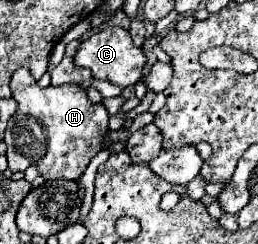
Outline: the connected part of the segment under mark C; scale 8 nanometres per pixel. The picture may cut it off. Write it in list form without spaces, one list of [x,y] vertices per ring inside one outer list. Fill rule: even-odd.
[[[108,27],[108,29],[102,29],[98,33],[92,33],[90,37],[86,37],[80,43],[80,47],[74,55],[74,63],[78,67],[90,69],[96,79],[104,79],[104,81],[110,81],[110,83],[120,85],[120,87],[134,87],[142,79],[142,69],[146,65],[146,55],[140,47],[136,47],[132,43],[132,37],[126,29]]]

